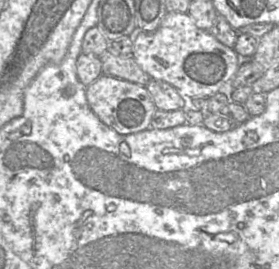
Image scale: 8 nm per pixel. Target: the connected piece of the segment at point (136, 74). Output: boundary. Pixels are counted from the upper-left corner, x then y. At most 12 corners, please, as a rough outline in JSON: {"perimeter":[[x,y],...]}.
{"perimeter":[[107,49],[104,75],[144,87],[151,80],[132,56]]}

